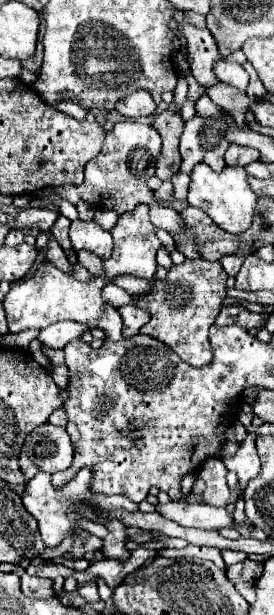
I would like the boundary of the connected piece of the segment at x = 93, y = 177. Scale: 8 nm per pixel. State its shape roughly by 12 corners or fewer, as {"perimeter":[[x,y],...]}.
{"perimeter":[[117,122],[81,186],[39,190],[117,214],[155,202],[161,138]]}

